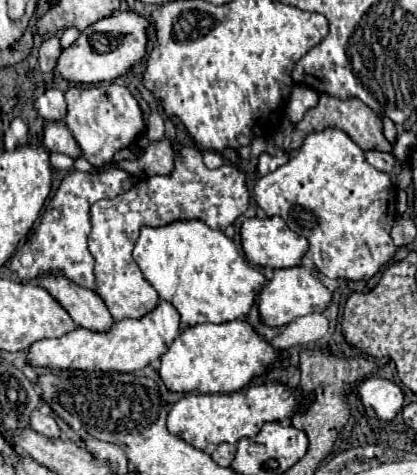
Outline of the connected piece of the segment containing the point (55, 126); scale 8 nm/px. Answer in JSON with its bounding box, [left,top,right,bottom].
[41,121,81,159]

